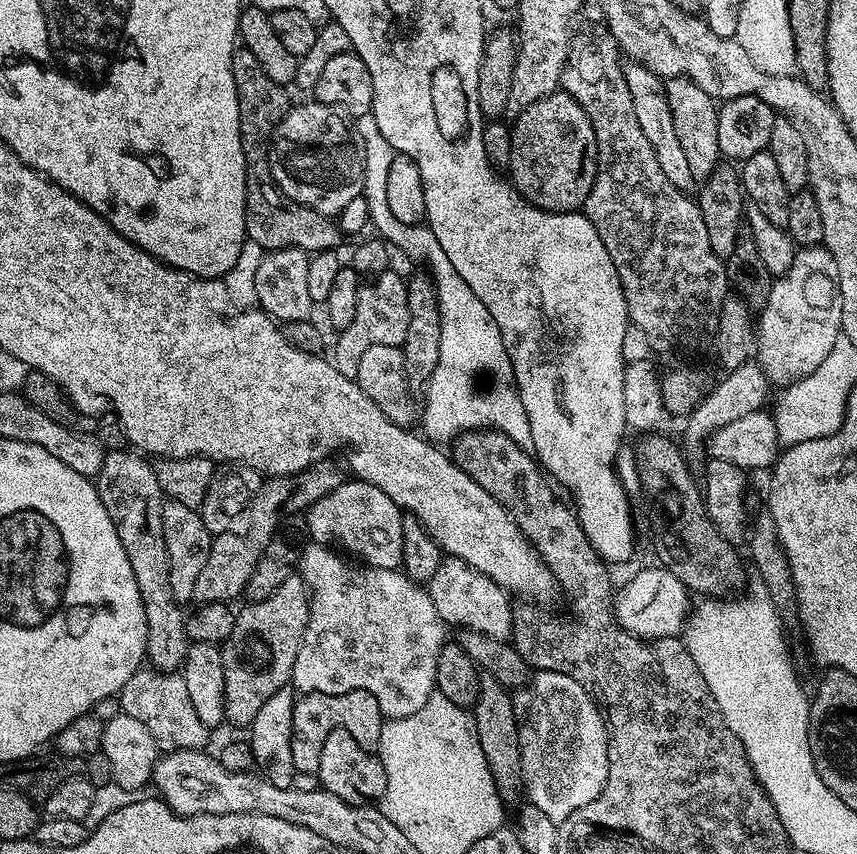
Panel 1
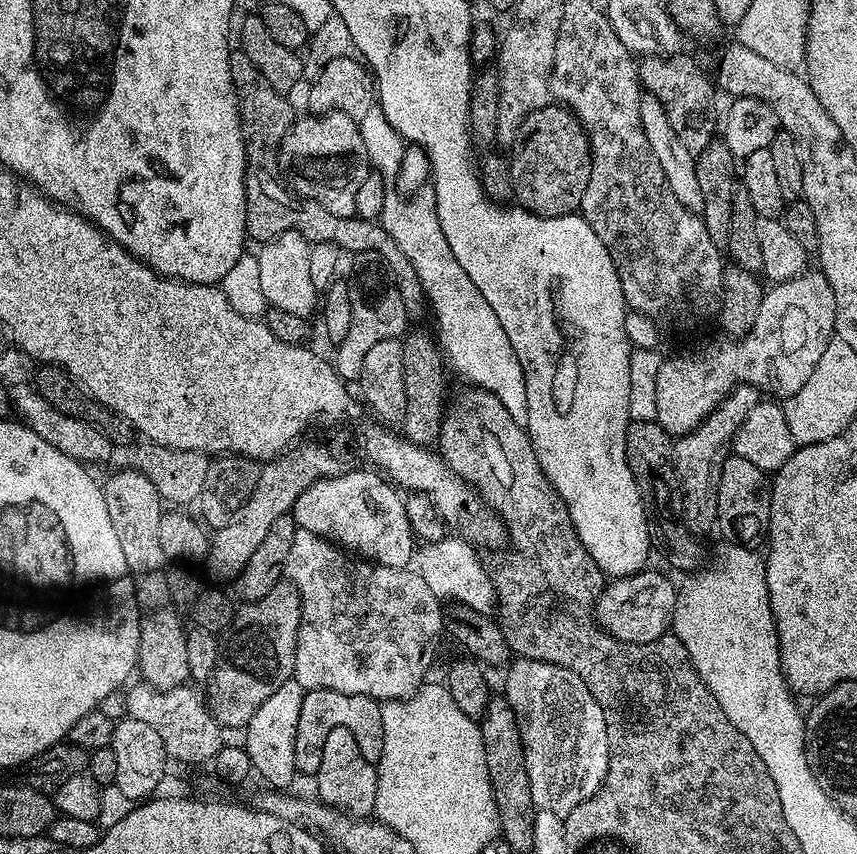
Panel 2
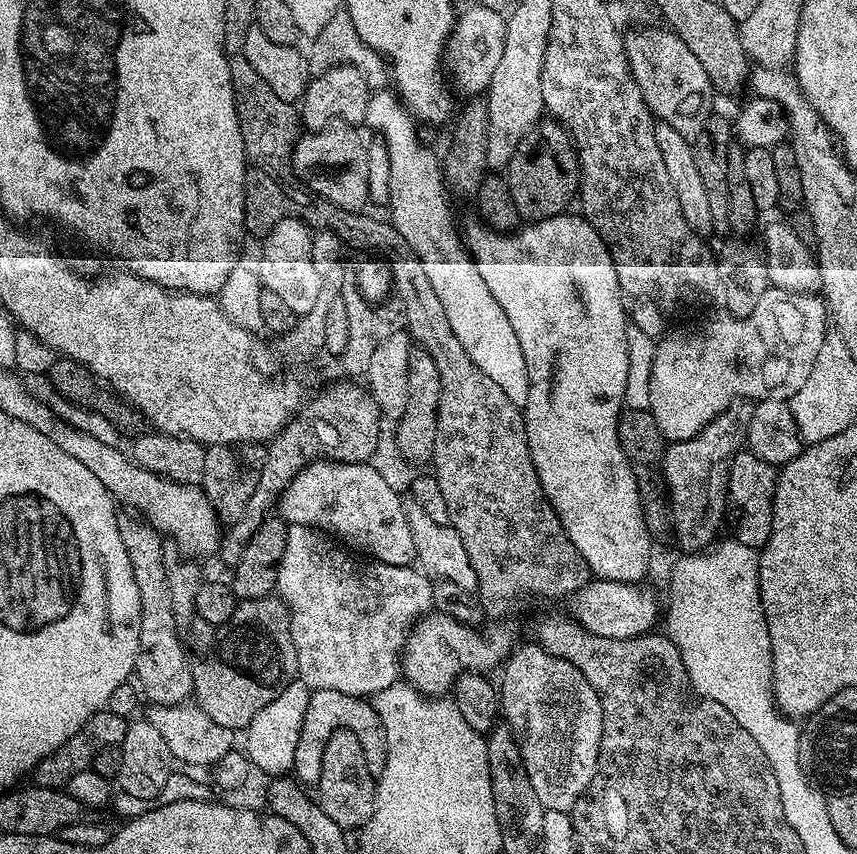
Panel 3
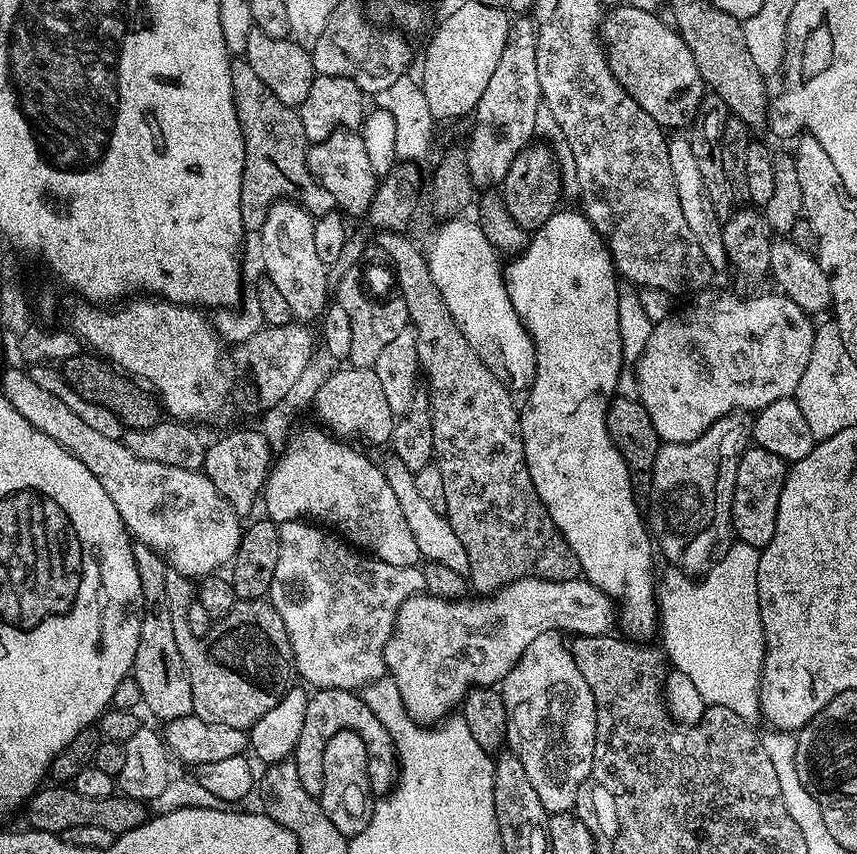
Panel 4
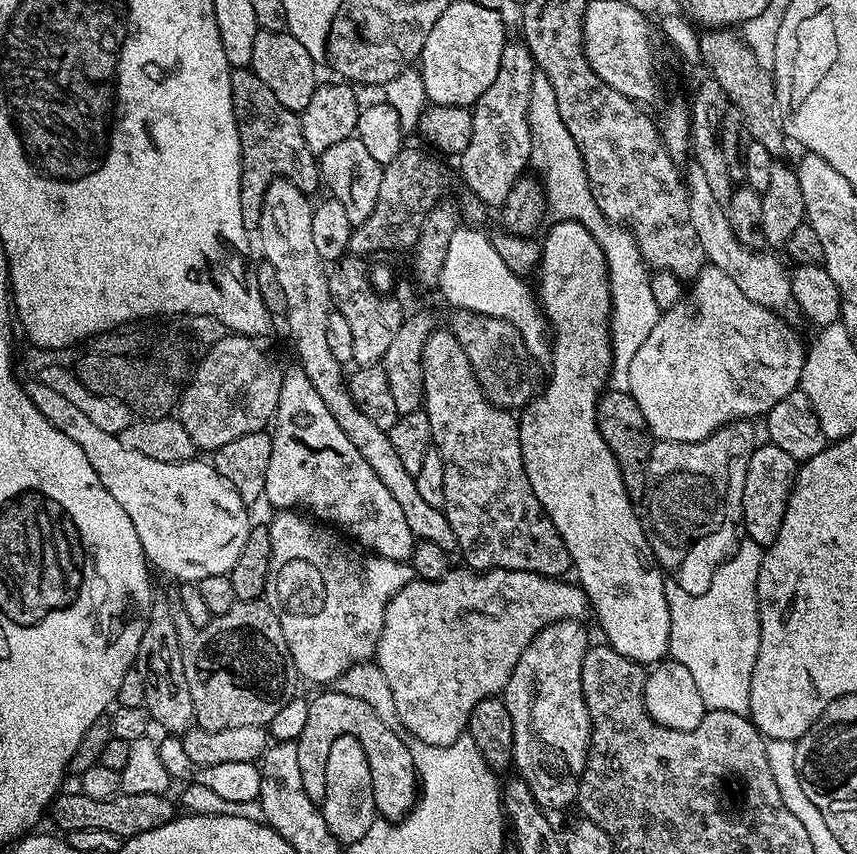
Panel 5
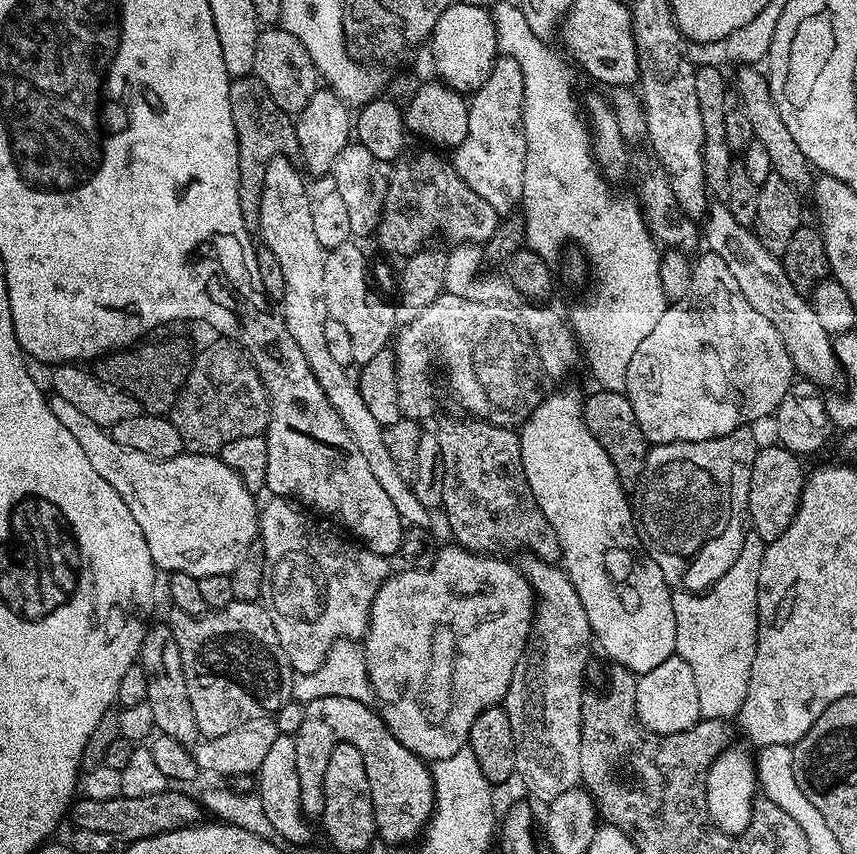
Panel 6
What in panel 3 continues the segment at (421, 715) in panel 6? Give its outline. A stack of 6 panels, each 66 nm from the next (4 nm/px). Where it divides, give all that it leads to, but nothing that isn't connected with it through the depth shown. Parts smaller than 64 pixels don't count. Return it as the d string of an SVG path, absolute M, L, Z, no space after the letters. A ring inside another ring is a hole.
M599 578L589 579L586 586L582 586L577 592L573 592L570 597L572 609L570 615L577 620L590 634L598 634L598 638L614 638L615 640L634 640L638 636L647 636L653 631L652 628L658 624L658 617L662 608L656 605L656 596L648 588L643 588L643 583L637 582L627 584L626 582L614 582L613 580L601 580ZM433 611L421 616L408 634L402 653L402 676L417 691L433 698L451 693L452 686L464 672L491 673L491 668L499 669L512 655L512 636L504 628L488 628L485 632L479 627L464 624L462 621Z

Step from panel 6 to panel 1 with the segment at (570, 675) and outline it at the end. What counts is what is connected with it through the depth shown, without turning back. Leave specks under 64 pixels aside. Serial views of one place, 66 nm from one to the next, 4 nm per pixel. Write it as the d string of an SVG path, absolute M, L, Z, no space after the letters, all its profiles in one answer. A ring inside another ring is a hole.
M554 670L537 671L528 683L513 695L512 701L518 718L518 742L522 750L523 791L531 804L538 806L538 810L542 810L542 814L546 814L546 818L550 818L559 826L567 816L574 814L574 810L594 802L594 798L598 798L598 794L602 794L602 790L606 786L606 778L608 777L608 729L604 727L604 714L601 712L599 704L593 700L590 693L574 677L558 674Z

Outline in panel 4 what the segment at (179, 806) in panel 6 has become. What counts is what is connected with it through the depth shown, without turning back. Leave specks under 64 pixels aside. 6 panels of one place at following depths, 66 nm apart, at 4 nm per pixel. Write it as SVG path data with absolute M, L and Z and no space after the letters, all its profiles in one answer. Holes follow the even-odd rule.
M75 786L48 787L41 787L28 800L26 813L28 812L29 829L62 834L67 828L74 826L98 826L119 834L142 826L150 816L149 809L141 801L131 800L123 794L113 794L106 798L86 798L86 794L78 794Z

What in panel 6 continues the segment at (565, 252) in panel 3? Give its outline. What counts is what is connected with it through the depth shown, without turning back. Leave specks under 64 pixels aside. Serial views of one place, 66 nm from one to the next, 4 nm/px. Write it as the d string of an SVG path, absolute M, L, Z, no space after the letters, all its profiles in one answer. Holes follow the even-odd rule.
M581 393L545 395L538 410L530 414L525 424L519 425L518 431L526 482L530 482L530 490L542 514L546 514L546 522L550 522L550 526L554 526L554 534L558 534L562 567L568 573L574 590L578 590L578 598L582 598L595 643L604 647L612 664L621 664L637 674L653 670L676 651L673 589L640 544L636 521L632 519L630 496L618 482L610 454L606 454L606 450L598 446L598 438L586 430Z

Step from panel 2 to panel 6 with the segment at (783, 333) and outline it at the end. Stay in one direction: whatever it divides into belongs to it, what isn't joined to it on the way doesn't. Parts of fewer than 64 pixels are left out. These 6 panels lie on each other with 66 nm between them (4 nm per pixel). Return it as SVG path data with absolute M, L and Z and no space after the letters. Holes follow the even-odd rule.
M704 250L699 253L700 257L692 260L692 277L690 278L690 290L686 290L683 298L671 301L667 310L662 314L662 319L654 325L654 330L642 338L638 350L634 350L634 358L630 358L630 366L626 370L626 390L624 395L627 396L630 406L634 406L634 418L638 418L638 426L642 426L642 434L648 440L649 445L673 444L674 442L702 442L703 440L713 440L730 435L734 430L745 426L755 425L755 420L760 420L763 416L771 417L777 406L786 398L786 390L790 390L794 379L794 369L792 359L782 342L778 338L778 330L746 302L742 290L738 290L738 281L730 275L726 262L718 258L718 254Z

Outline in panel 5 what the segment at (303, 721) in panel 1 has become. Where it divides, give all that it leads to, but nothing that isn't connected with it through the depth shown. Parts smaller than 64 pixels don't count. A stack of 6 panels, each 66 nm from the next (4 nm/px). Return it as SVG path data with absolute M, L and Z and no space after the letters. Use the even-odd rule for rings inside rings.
M335 690L321 692L324 692L321 696L308 700L306 726L295 740L298 746L298 767L302 773L302 786L306 795L317 802L323 801L326 754L330 754L330 746L334 746L334 738L353 736L358 738L358 742L362 742L366 758L370 762L377 813L385 820L403 820L412 811L418 795L418 773L414 758L410 758L405 737L393 725L382 722L382 718L378 718L378 714L374 714L374 710L366 706L362 698L354 698Z

